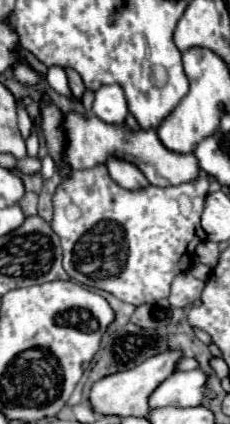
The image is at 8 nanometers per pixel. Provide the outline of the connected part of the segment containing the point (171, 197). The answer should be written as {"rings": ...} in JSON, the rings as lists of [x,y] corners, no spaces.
{"rings":[[[104,164],[88,170],[72,170],[70,176],[58,184],[52,196],[52,230],[62,240],[64,270],[72,280],[90,288],[106,290],[134,306],[168,298],[174,276],[190,268],[194,248],[200,244],[196,228],[200,228],[200,214],[204,210],[206,194],[208,180],[168,188],[148,186],[142,190],[124,190],[108,176]]]}

